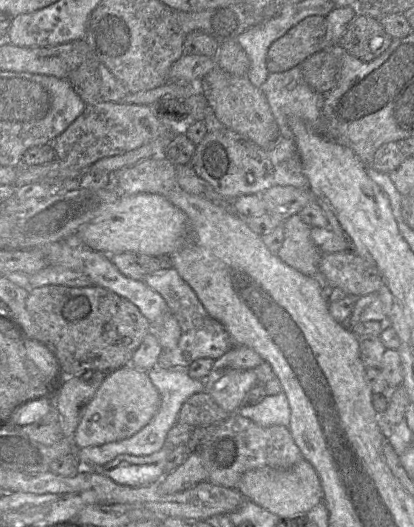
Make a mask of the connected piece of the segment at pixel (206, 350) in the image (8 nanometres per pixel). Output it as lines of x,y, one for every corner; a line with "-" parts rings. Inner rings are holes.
174,267
146,276
145,282
152,290
163,297
181,330
176,348
172,350
162,349
156,367
188,369
197,359
217,360
234,347
234,342
225,327
208,314
196,293
182,279

